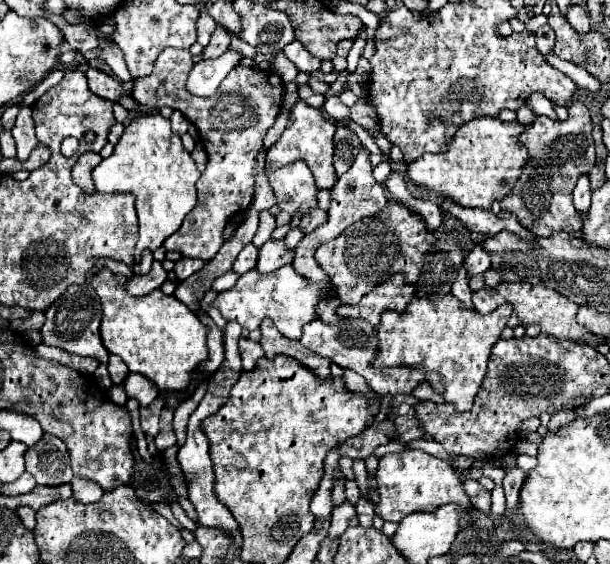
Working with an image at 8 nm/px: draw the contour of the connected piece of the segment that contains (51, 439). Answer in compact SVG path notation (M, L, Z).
M44 433L36 445L28 447L24 459L26 471L38 485L62 485L70 483L74 477L66 443L56 435Z

